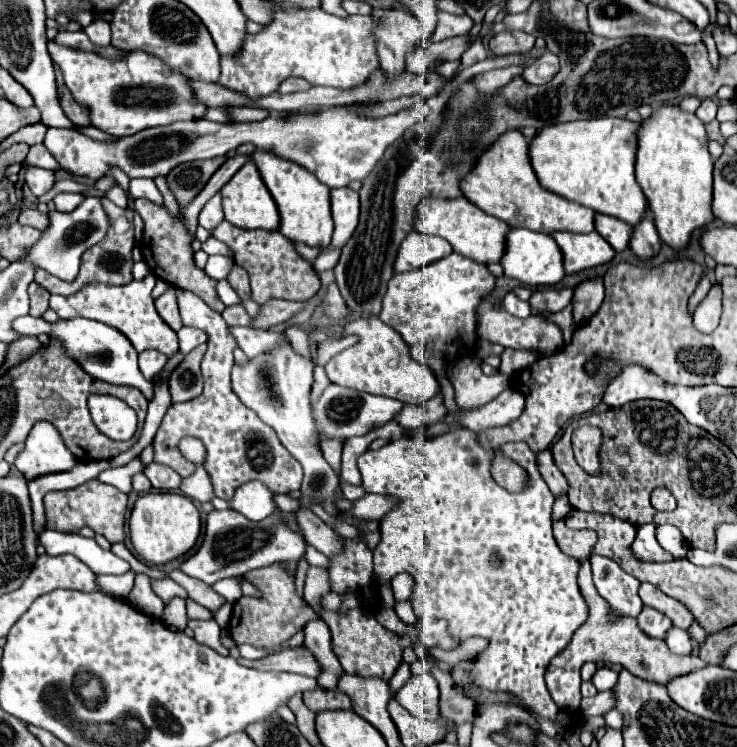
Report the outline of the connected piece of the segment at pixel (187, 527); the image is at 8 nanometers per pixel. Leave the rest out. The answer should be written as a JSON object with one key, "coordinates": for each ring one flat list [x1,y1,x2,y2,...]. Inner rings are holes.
{"coordinates":[[151,492,141,496,129,518,129,534,137,554,155,566,163,566,185,556,201,534,201,516,191,498,177,492]]}

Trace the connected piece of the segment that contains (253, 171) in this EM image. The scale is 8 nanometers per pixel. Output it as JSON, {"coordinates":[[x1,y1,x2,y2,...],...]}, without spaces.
{"coordinates":[[247,162,223,188,221,188,221,196,223,196,223,212,225,212,225,220,239,226,239,228,263,228,263,230,277,230,281,224,281,216,277,210,277,204,273,200,273,196,269,194,265,182,261,180,261,174,257,170,257,166,253,162]]}

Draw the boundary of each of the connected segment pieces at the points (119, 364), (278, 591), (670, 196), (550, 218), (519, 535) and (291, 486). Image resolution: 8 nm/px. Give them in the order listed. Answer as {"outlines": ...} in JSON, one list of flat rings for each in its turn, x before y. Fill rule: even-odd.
{"outlines":[[[29,314,23,316,23,318,17,318,13,322,13,328,19,334,25,334,25,336,37,336,37,334,43,334,43,332,47,336,57,336,61,340,61,344,65,346,67,354,71,358,75,358,85,368,85,372,89,372,91,376,95,376,99,380,111,382,111,384,135,386,135,388,139,388,147,396,147,400,151,400,153,384,147,382,143,378,143,374,139,372,137,350,133,348,133,344,117,328,111,328,109,324,99,324,97,320,83,320,83,318,59,320,55,324,49,324,43,318,33,318]],[[271,564,265,568,253,570,244,575,245,579,255,585,261,596,241,596,233,604,233,618,229,622,229,634,233,636,235,644,251,644,255,648,279,648,287,640,293,638,293,634,303,628,309,620,315,620,317,614,305,604,305,600,299,596,295,578,287,572,285,564]],[[661,106,641,124,637,150,637,182,641,184,655,228,661,240,675,252,685,250,693,230,715,220,711,212,713,200,713,158,707,150,709,138,705,126,695,114,681,112,677,106]],[[519,132,503,134,479,160,477,168,465,176,461,190,467,200,477,204,483,212,507,222,511,228,527,228,543,234,553,232,573,232,573,234,587,234,595,230,595,212,569,202,557,194,547,192,533,168,529,158,529,140]],[[457,428,431,438,423,432,415,432,359,456,357,466,363,476,363,488,367,492,391,494,401,500,401,504,381,520,381,542,373,552,375,582,379,586,399,572,413,574,415,590,410,601,417,624,419,618,445,620,445,628,449,624,449,634,459,636,461,640,467,640,469,636,483,636,489,640,489,646,473,664,455,666,453,680,459,688,465,670,469,670,471,682,487,690,511,692,521,698,527,708,563,722,567,728,573,720,551,700,545,686,545,670,547,664,567,648,567,642,571,642,573,632,583,626,583,620,587,620,587,604,577,586,579,560,563,554,553,538,551,514,555,498,537,472,531,448,525,442,507,442,499,450,527,472,527,488,509,494,509,490,495,484,489,462,493,450,483,448,479,436,467,428],[491,552,497,552,503,560,497,570,489,568]],[[175,288,175,292,177,292,177,302,179,302,183,324,199,328,207,334,207,352,201,362,205,390,195,400,169,406,151,444,153,462,171,466,181,476,189,476,191,472,195,472,197,466,189,462,185,456,181,456,179,442,185,436,193,436,193,438,199,438,207,450,203,468,211,476,215,496,229,502,235,490,241,484,251,482,251,480,263,482,273,494,287,494,291,490,299,490,301,480,303,480,301,464,283,448,283,444,279,444,275,430,263,424,263,420,259,420,259,416,255,416,251,408,243,406,241,400,235,396,235,392,231,392,233,350,237,348,237,340,229,332,227,322,223,320,219,312,203,304,203,300,199,300,199,296,195,296,193,292,179,292,179,288]]]}

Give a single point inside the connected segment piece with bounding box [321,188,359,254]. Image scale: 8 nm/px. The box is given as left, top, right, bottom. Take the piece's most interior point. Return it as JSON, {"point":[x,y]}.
{"point":[344,202]}

